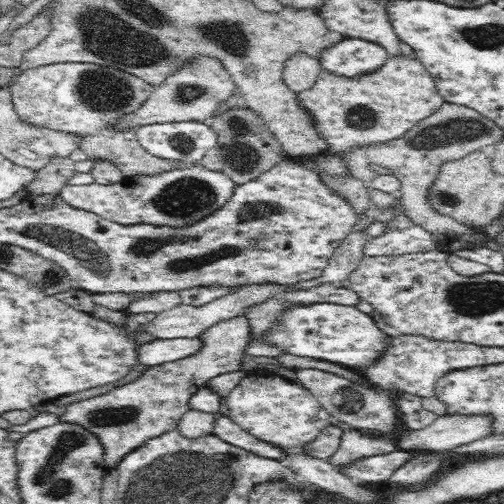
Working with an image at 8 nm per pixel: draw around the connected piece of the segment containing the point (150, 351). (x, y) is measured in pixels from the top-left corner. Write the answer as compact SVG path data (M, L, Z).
M195 338L156 339L140 344L135 348L137 364L144 366L159 365L190 356L200 348L201 343Z

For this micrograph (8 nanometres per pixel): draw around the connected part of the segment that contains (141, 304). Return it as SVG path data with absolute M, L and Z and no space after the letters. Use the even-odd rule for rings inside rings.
M160 291L153 293L131 293L131 299L124 310L125 314L136 315L143 313L158 314L164 310L180 305L178 291Z

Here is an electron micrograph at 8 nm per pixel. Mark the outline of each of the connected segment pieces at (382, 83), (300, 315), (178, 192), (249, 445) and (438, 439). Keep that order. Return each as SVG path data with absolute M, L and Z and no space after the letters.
M403 53L388 55L381 67L356 76L340 75L321 67L318 80L316 80L314 86L310 90L298 92L298 96L301 97L301 101L306 105L306 108L310 109L310 113L314 115L318 131L328 141L328 148L323 153L310 157L294 157L294 159L303 161L307 168L314 169L319 174L322 170L327 170L335 176L349 174L346 165L339 159L339 156L335 156L338 151L346 151L354 145L367 145L368 143L379 143L379 141L384 142L398 138L408 132L417 122L434 114L444 102L444 99L438 94L433 78L421 61L417 58L404 56Z
M310 304L309 307L290 308L282 316L281 323L269 332L269 340L288 354L326 360L357 370L372 364L386 346L389 337L377 325L373 317L355 306Z
M195 164L192 168L182 166L152 176L130 176L113 184L66 185L58 196L62 203L75 210L92 212L118 224L148 223L177 227L192 224L215 209L222 208L234 194L235 188L234 182L224 173L212 172Z
M220 412L213 413L212 430L216 436L225 440L228 444L254 453L256 456L280 460L283 455L280 449L248 434L239 424L232 422L230 417Z
M490 413L440 415L424 430L407 429L398 439L399 450L448 452L486 438L494 433L494 415Z

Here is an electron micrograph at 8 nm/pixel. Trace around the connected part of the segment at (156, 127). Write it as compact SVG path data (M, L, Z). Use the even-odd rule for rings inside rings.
M194 120L139 126L135 134L150 154L182 163L198 163L216 146L216 132L207 122Z

